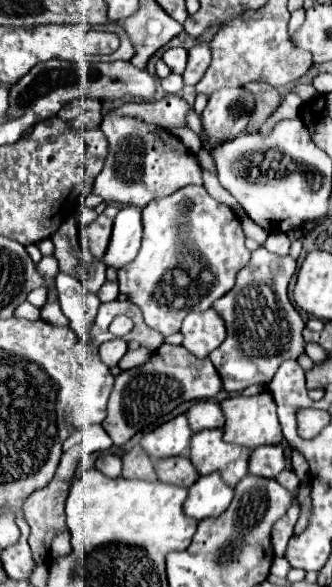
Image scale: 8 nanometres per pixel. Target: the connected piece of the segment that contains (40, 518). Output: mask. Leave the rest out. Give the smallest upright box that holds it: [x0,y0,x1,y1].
[22,451,78,563]

